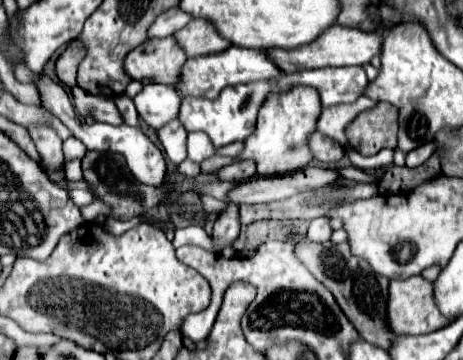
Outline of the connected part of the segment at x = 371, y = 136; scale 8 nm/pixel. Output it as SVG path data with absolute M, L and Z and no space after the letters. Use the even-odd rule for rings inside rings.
M377 102L373 108L363 110L345 130L351 148L361 156L375 156L381 148L397 148L397 108L387 102Z

